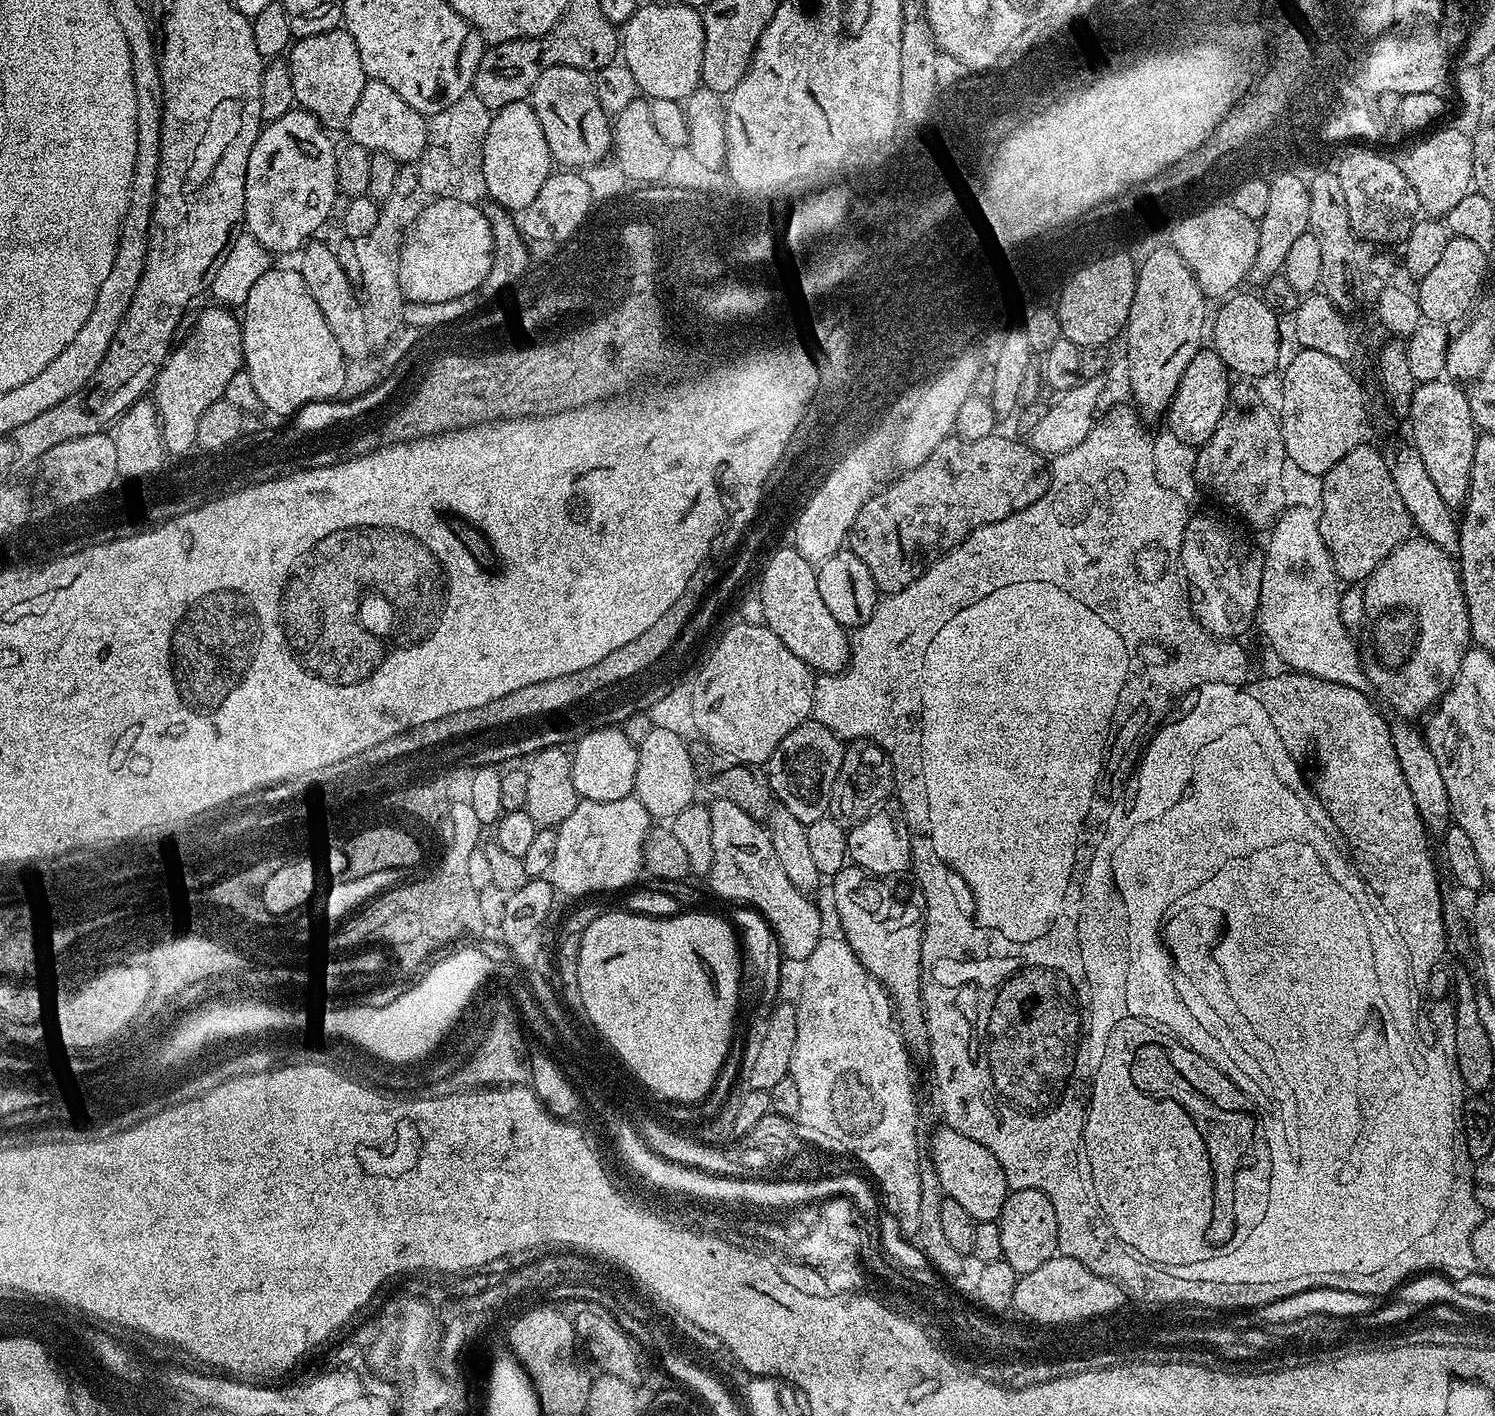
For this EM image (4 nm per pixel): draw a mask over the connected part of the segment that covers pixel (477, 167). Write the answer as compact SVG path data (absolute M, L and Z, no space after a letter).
M469 94L458 98L454 106L446 106L446 110L436 112L430 118L431 143L446 150L450 158L450 195L455 200L479 205L488 196L482 174L482 150L493 115L493 109L487 108L476 95Z

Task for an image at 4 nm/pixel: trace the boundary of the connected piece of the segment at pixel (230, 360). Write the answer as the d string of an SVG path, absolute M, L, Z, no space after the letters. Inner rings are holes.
M213 307L197 318L196 329L185 338L184 345L173 347L154 381L154 400L164 413L165 440L176 452L188 447L200 411L223 400L230 378L244 368L244 329L237 313L231 307Z

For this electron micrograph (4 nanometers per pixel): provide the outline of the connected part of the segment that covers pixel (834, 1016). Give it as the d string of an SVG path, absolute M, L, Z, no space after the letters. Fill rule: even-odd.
M825 935L814 946L814 954L810 954L807 960L803 961L804 977L800 980L800 1000L795 1001L796 1005L796 1041L794 1042L794 1054L790 1054L790 1084L796 1087L796 1112L800 1115L801 1129L809 1128L821 1141L837 1144L842 1148L852 1148L857 1161L876 1179L875 1187L879 1195L894 1196L894 1198L908 1198L908 1210L914 1210L921 1202L921 1187L919 1186L919 1158L922 1155L920 1149L920 1136L916 1133L916 1088L912 1085L912 1066L908 1062L909 1049L906 1047L904 1037L900 1035L900 1029L894 1019L894 1005L888 991L879 984L858 958L847 942L839 935Z

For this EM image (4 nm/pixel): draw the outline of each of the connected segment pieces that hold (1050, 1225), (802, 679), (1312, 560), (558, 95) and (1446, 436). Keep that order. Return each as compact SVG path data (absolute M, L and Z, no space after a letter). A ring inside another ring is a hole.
M1021 1188L1009 1191L998 1223L1002 1234L1002 1260L1014 1273L1023 1274L1030 1270L1038 1270L1042 1262L1057 1255L1058 1222L1054 1206L1050 1206L1050 1198L1046 1194Z
M737 622L726 630L723 644L716 649L711 663L704 668L692 695L690 717L692 724L704 735L704 740L712 748L717 748L724 756L732 756L733 761L749 766L767 765L768 759L778 750L778 742L790 734L799 724L812 715L812 686L814 673L798 654L786 650L786 642L778 638L763 623L743 624Z
M1287 511L1272 525L1268 536L1268 549L1263 549L1264 569L1262 570L1262 590L1258 624L1268 639L1268 644L1289 664L1293 673L1315 676L1326 682L1345 684L1354 690L1365 691L1370 684L1366 664L1360 661L1360 652L1350 632L1340 617L1342 581L1332 564L1332 556L1322 542L1320 521L1315 513L1309 511Z
M550 66L542 70L538 82L534 82L532 87L530 103L538 114L538 122L542 122L542 134L546 134L546 146L550 146L550 154L557 165L568 170L584 170L600 163L613 151L610 117L598 102L596 85L589 73L574 70L574 66Z
M1448 378L1431 380L1425 384L1417 384L1413 392L1413 401L1410 402L1410 412L1407 423L1412 423L1410 443L1422 454L1422 462L1426 465L1426 474L1434 482L1438 494L1442 494L1442 502L1446 502L1453 510L1459 509L1468 498L1470 490L1470 470L1474 466L1474 446L1478 429L1472 420L1469 395L1459 383Z

